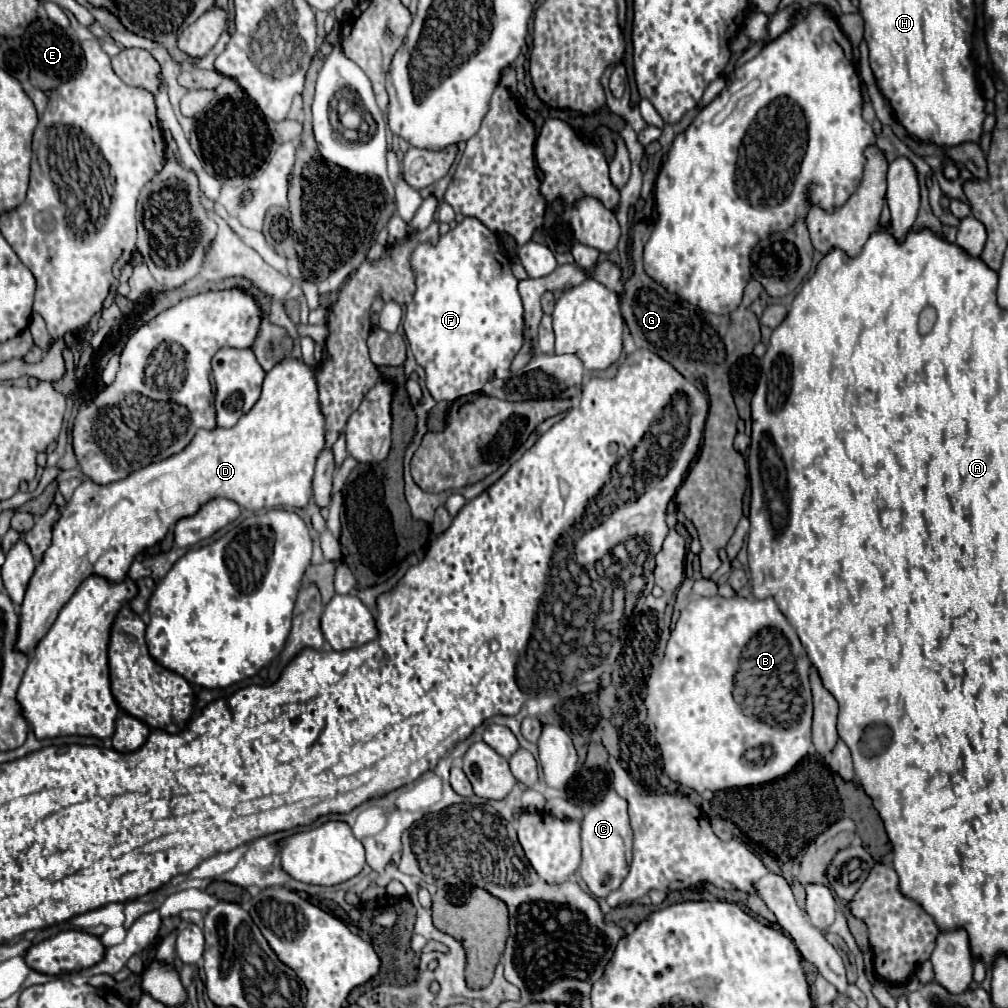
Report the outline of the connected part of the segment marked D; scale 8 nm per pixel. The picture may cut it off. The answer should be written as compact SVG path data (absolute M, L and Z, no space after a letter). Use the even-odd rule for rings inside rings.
M282 358L282 362L276 362L274 368L266 374L260 400L232 428L198 430L194 440L182 452L136 470L124 480L106 486L96 484L90 478L84 480L74 490L70 502L62 508L62 514L52 532L52 546L46 550L44 560L36 566L36 572L26 590L26 598L20 606L18 648L26 654L32 654L36 644L54 624L60 608L72 598L82 580L86 580L90 574L100 574L112 582L124 580L134 556L140 550L160 542L170 526L176 524L176 520L196 514L198 508L212 498L228 498L250 512L262 508L270 510L276 506L306 508L312 496L314 464L324 446L326 420L318 402L316 366L308 366L298 358Z

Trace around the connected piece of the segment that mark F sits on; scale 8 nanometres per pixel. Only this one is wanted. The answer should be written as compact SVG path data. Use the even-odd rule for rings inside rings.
M464 218L454 230L440 236L436 246L420 244L414 250L412 268L416 274L416 292L414 300L406 306L404 332L416 362L426 370L426 386L434 400L456 400L480 392L492 378L508 378L510 364L524 344L524 310L518 280L500 250L498 236L478 218Z

